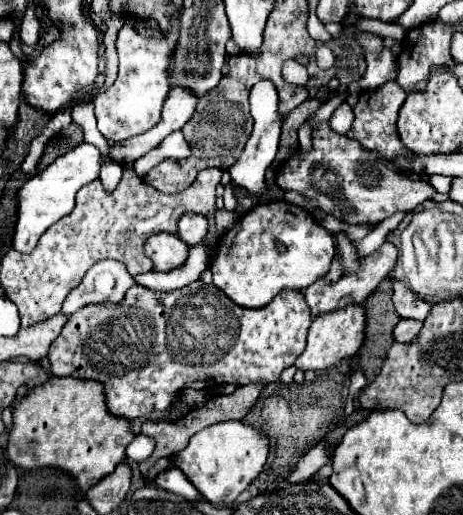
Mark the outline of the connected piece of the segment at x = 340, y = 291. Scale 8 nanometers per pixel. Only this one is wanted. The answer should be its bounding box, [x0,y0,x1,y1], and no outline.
[305,242,397,316]

